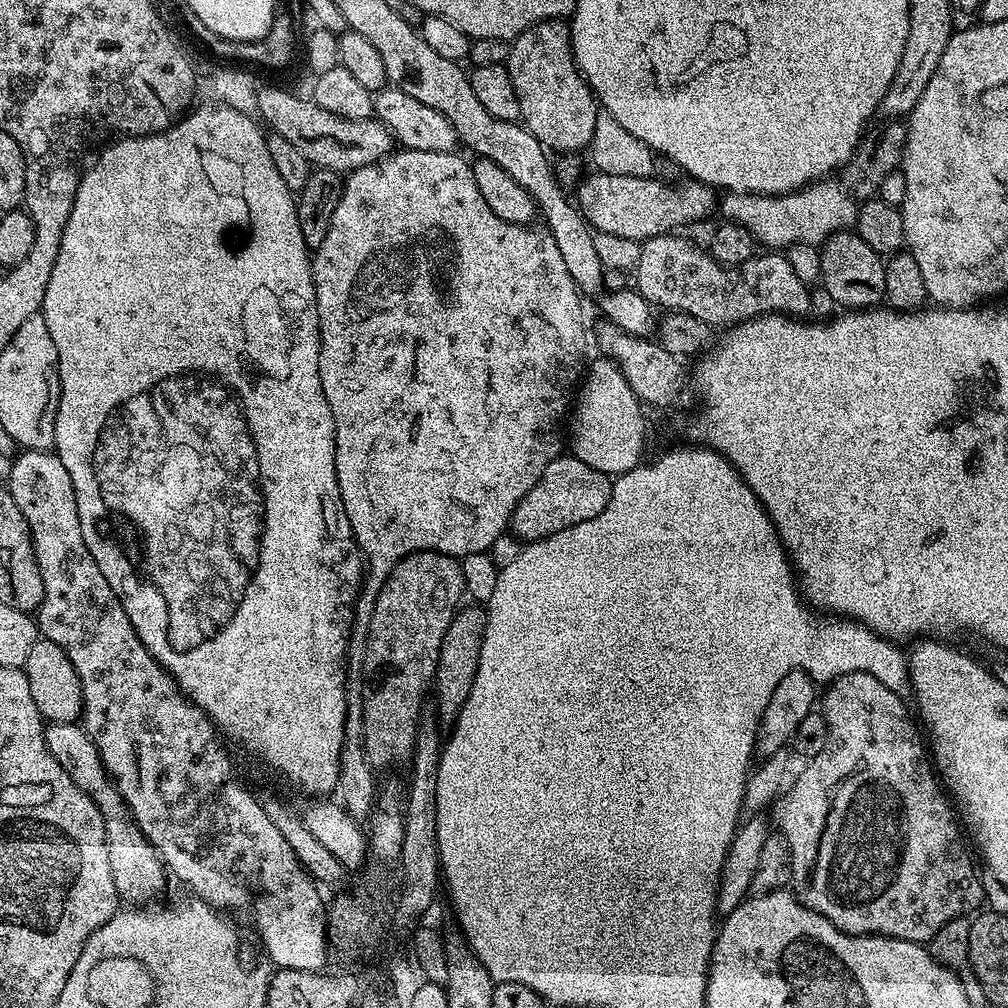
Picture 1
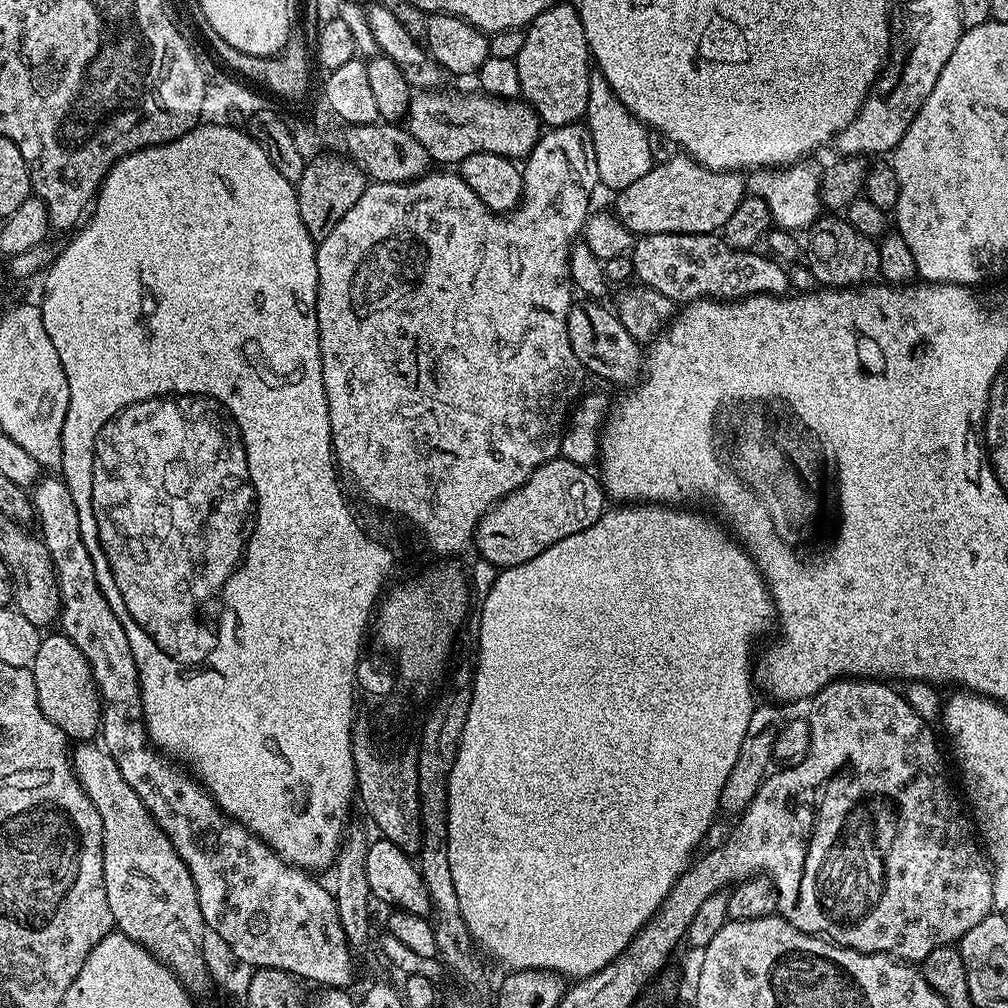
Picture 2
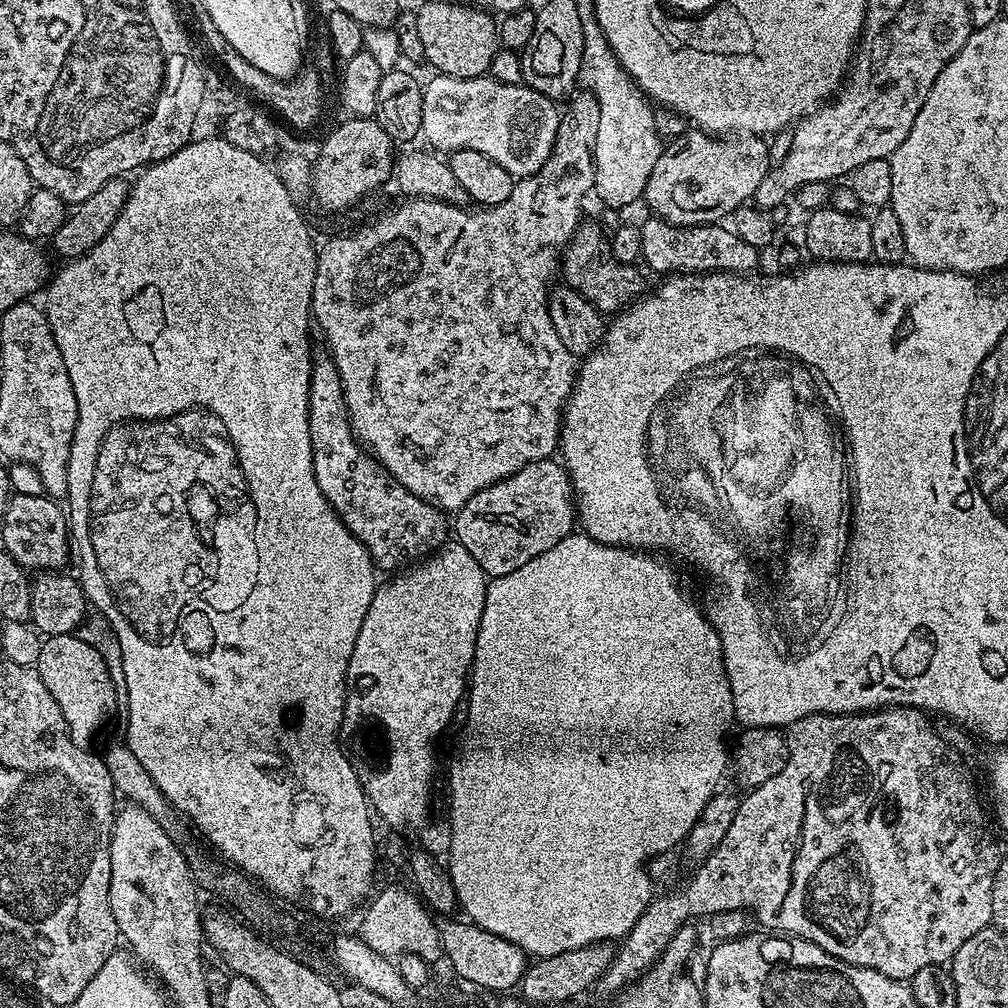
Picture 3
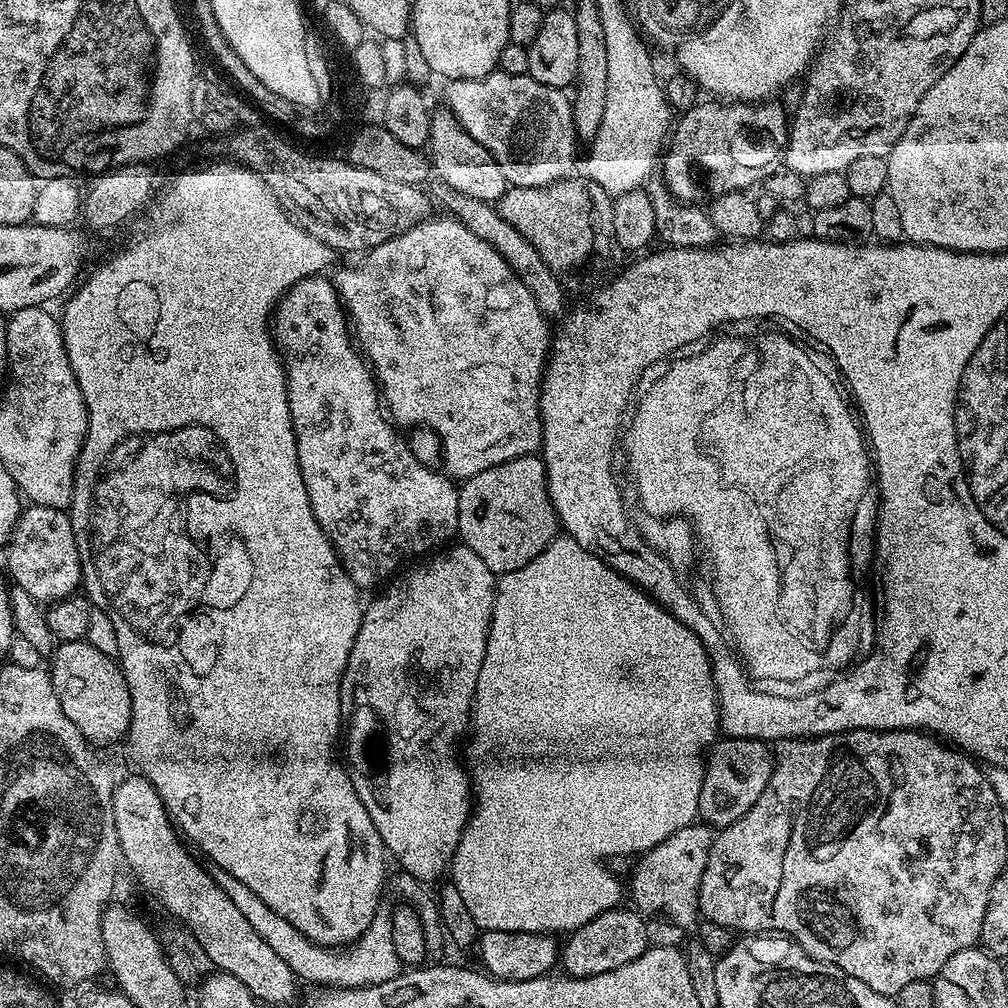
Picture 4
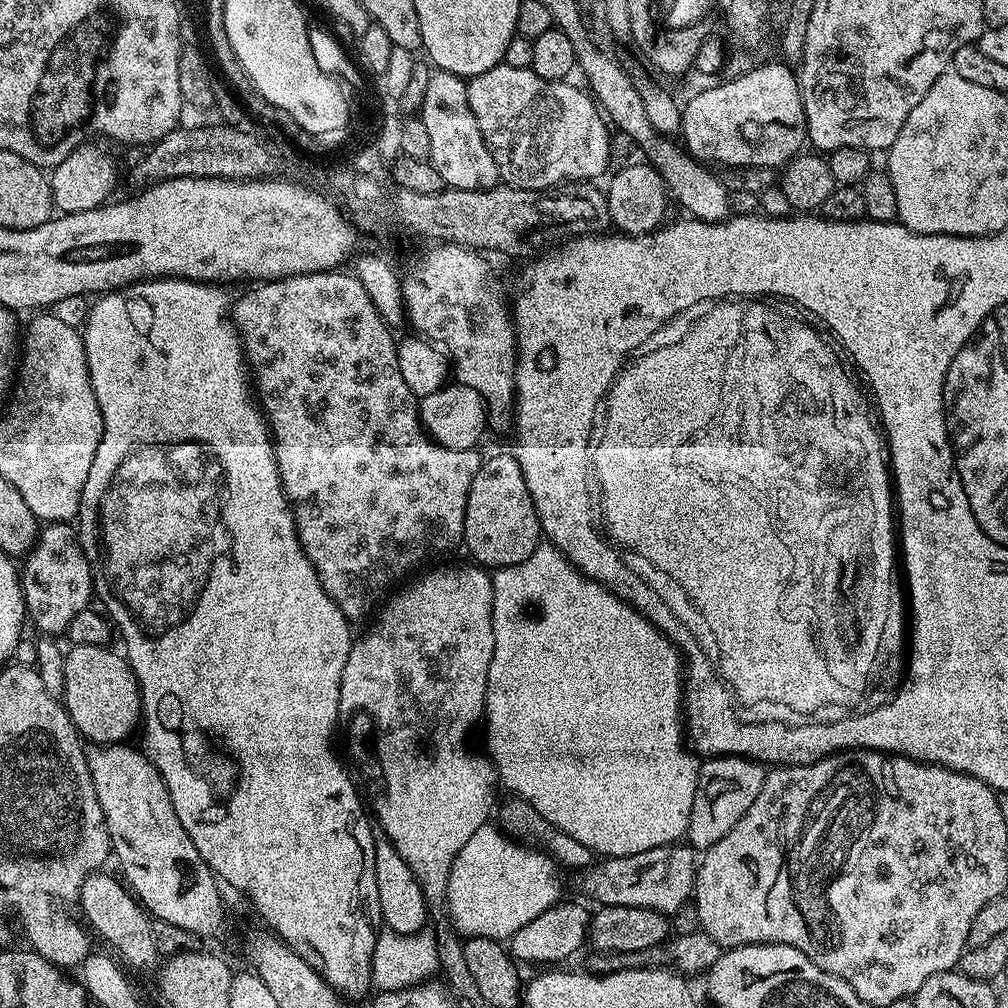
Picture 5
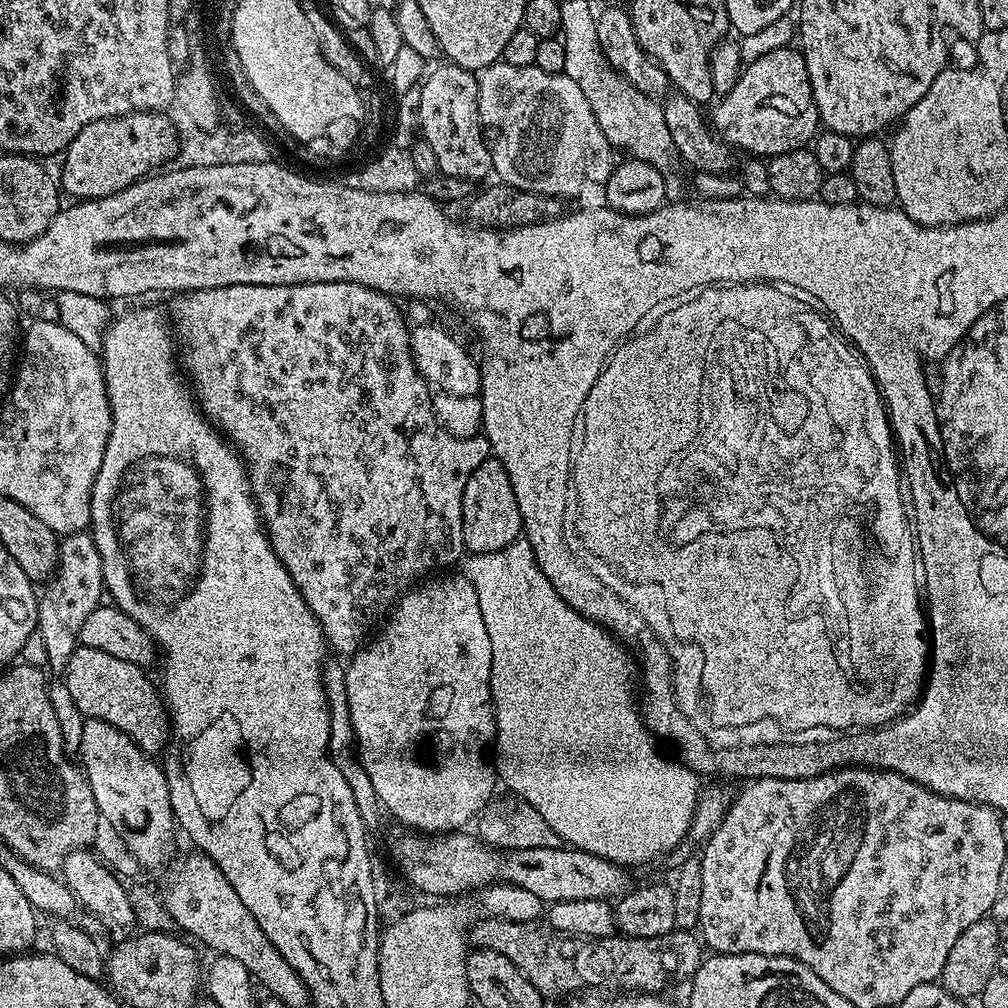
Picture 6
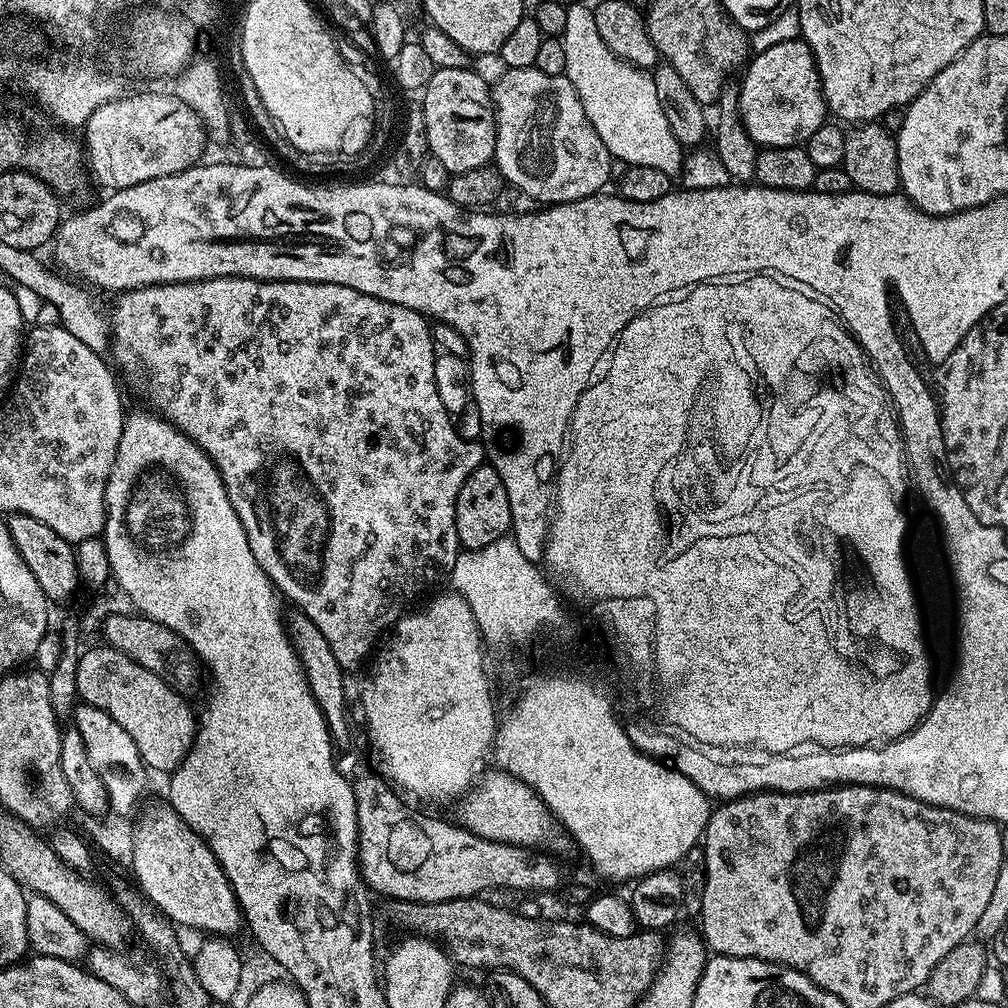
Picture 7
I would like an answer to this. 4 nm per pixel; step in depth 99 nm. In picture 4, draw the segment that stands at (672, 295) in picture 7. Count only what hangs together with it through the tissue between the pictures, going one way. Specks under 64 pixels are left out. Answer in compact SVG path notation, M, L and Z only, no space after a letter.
M764 312L764 316L759 318L735 316L726 322L718 322L712 328L704 328L704 332L700 332L700 336L692 336L692 340L680 340L676 348L664 352L664 356L647 364L635 376L634 383L630 385L630 395L626 398L624 416L631 418L634 414L638 414L638 409L644 404L648 392L652 392L656 384L664 384L664 380L668 380L668 372L676 372L676 364L688 364L688 360L700 360L704 352L712 352L712 348L716 348L716 344L724 344L724 340L740 340L740 344L760 344L760 340L768 340L768 336L780 336L780 340L788 340L788 344L792 344L796 352L804 352L804 356L808 356L808 364L812 364L812 368L816 368L816 372L820 372L820 376L824 376L824 380L832 384L832 392L840 396L840 404L844 404L844 412L848 412L848 420L852 420L852 424L858 426L862 446L870 449L872 428L868 428L868 416L864 416L864 404L860 404L860 396L856 396L856 387L852 385L848 372L844 372L844 367L841 366L840 359L836 357L836 352L832 352L832 348L828 348L828 344L824 344L824 340L820 340L816 332L808 332L804 324L796 324L796 320L791 320L789 316L784 316L780 312Z

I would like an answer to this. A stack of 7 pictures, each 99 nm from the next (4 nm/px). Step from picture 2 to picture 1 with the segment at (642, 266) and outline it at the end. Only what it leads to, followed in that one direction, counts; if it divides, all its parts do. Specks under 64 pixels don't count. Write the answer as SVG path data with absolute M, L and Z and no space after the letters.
M680 234L652 236L640 245L641 257L638 258L634 269L634 288L657 309L684 312L687 316L693 316L713 326L741 324L742 321L752 320L755 316L783 314L793 318L804 318L809 315L812 306L809 285L804 284L795 274L787 255L764 254L768 256L763 256L763 254L757 254L746 262L742 262L742 266L723 268L712 257L711 251L704 249L703 252L698 245L691 244L690 241L683 240L682 237L676 235Z

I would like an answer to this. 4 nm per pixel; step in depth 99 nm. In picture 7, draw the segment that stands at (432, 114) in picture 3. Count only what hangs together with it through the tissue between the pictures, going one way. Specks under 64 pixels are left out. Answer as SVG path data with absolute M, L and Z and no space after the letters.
M536 67L509 68L501 71L500 81L492 88L492 107L496 109L496 154L494 164L509 185L525 192L540 206L565 204L597 195L612 172L614 157L603 145L598 131L586 116L582 102L568 77L542 74Z

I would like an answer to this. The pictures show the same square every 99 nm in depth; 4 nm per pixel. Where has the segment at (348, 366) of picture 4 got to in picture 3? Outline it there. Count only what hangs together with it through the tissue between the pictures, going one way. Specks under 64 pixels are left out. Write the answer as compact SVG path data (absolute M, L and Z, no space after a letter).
M327 354L321 356L321 360L319 357L312 366L308 413L314 476L318 478L318 486L326 502L330 502L346 530L366 546L377 569L399 569L409 562L431 556L449 539L449 517L441 509L406 490L406 486L402 486L365 451L348 420L340 375L332 357Z

